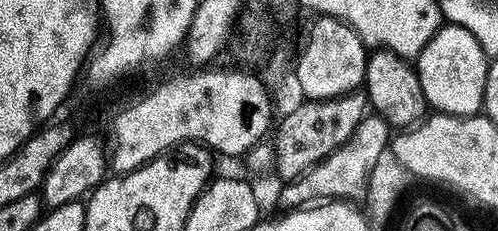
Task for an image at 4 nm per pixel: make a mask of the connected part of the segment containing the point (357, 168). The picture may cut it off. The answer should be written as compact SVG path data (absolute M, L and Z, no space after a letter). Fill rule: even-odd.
M376 114L366 116L349 141L326 160L310 169L300 180L284 185L281 194L289 210L301 210L314 202L359 202L364 201L369 190L372 172L383 153L391 148L391 127Z

